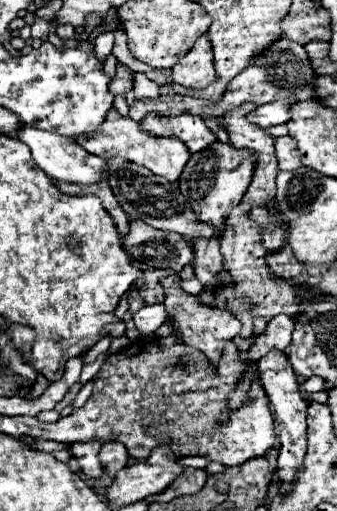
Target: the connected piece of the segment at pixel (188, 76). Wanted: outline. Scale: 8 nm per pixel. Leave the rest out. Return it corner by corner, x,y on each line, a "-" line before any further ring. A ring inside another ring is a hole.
203,35
197,39
195,47
173,67
173,81
183,87
205,89
215,79
217,73
213,65
213,49
207,35

